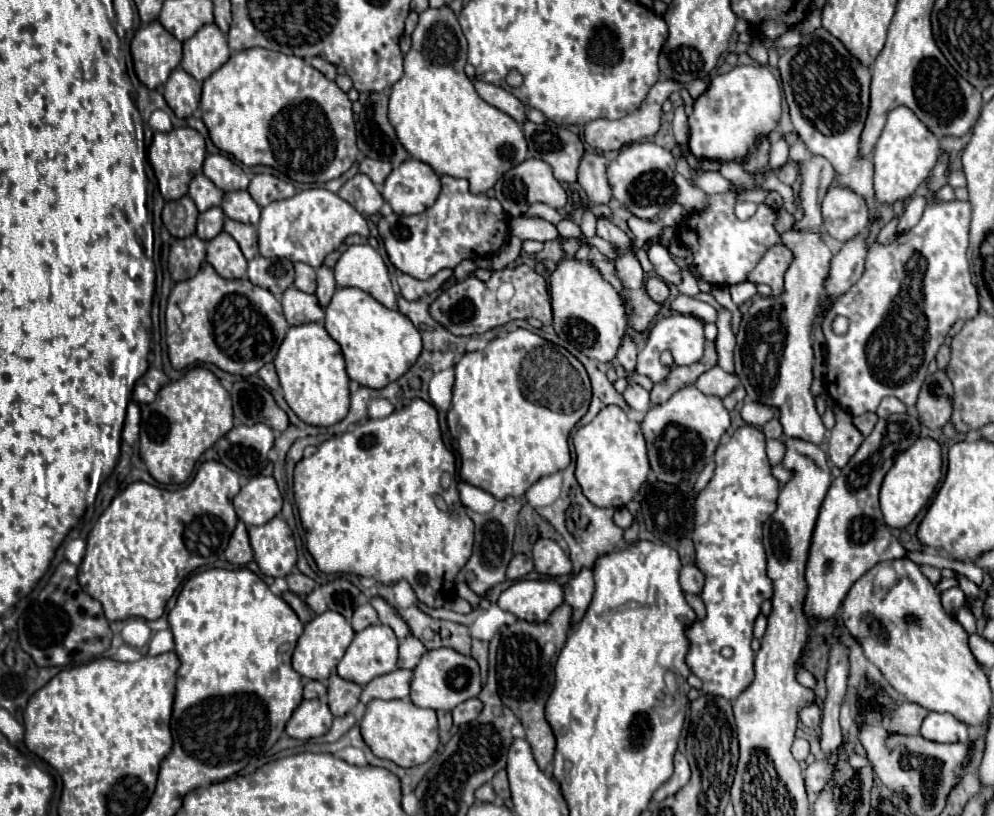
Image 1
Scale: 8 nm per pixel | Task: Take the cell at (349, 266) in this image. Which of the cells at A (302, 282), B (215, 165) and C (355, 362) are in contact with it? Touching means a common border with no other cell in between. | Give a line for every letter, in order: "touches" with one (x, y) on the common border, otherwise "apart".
A: apart
B: apart
C: touches (370, 295)

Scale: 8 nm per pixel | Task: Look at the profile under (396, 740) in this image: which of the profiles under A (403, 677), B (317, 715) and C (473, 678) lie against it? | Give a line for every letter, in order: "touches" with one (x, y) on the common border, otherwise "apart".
A: touches (387, 699)
B: apart
C: touches (420, 707)

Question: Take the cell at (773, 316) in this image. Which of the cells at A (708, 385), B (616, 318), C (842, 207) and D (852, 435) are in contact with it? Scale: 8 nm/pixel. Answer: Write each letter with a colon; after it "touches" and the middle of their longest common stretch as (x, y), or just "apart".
A: touches (738, 377)
B: apart
C: touches (821, 211)
D: touches (827, 439)

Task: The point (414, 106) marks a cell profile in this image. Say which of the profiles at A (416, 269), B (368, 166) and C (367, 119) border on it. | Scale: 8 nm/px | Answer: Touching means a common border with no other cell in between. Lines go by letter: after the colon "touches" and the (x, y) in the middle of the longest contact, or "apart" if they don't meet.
A: touches (464, 179)
B: apart
C: touches (394, 128)

